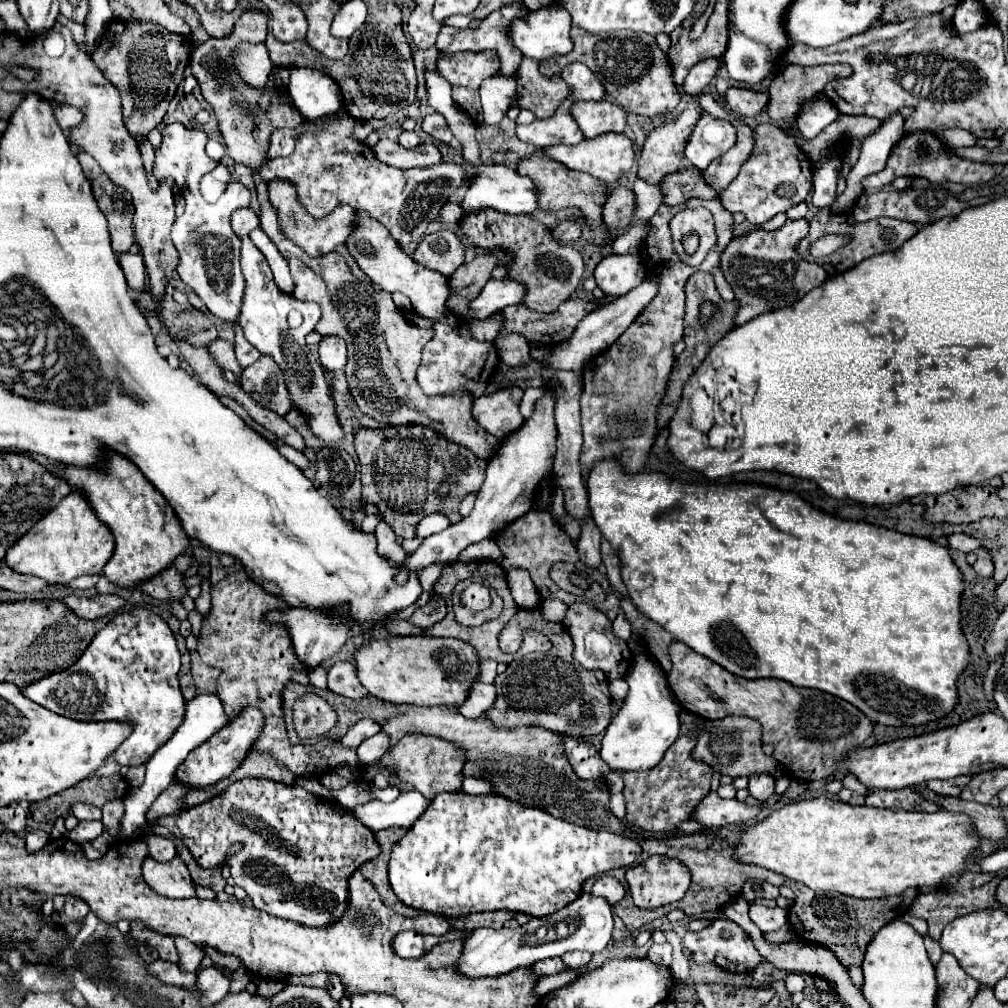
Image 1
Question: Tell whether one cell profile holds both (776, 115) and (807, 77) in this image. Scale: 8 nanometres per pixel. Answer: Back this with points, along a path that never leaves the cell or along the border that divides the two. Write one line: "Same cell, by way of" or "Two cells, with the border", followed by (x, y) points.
Same cell, by way of (791, 96)

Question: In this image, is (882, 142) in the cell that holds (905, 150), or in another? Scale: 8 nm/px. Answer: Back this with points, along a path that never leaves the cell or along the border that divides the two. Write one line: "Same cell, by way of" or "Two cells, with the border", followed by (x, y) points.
Two cells, with the border (865, 190), (862, 185), (863, 180), (867, 176), (885, 169), (887, 160), (891, 155), (891, 150), (906, 134)

